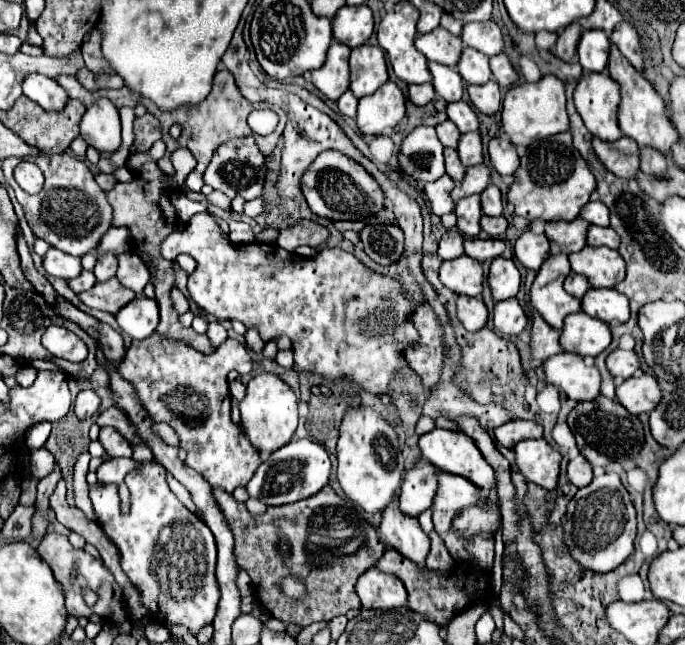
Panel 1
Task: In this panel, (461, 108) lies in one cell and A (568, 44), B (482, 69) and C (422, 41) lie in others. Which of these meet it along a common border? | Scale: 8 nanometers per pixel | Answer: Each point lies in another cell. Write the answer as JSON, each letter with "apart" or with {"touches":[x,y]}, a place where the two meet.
{"A":"apart","B":"apart","C":"apart"}

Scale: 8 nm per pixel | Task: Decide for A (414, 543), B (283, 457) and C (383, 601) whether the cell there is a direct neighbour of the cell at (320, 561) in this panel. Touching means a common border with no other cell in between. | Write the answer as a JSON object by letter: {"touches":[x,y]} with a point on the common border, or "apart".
{"A":{"touches":[381,538]},"B":{"touches":[298,500]},"C":{"touches":[355,584]}}

